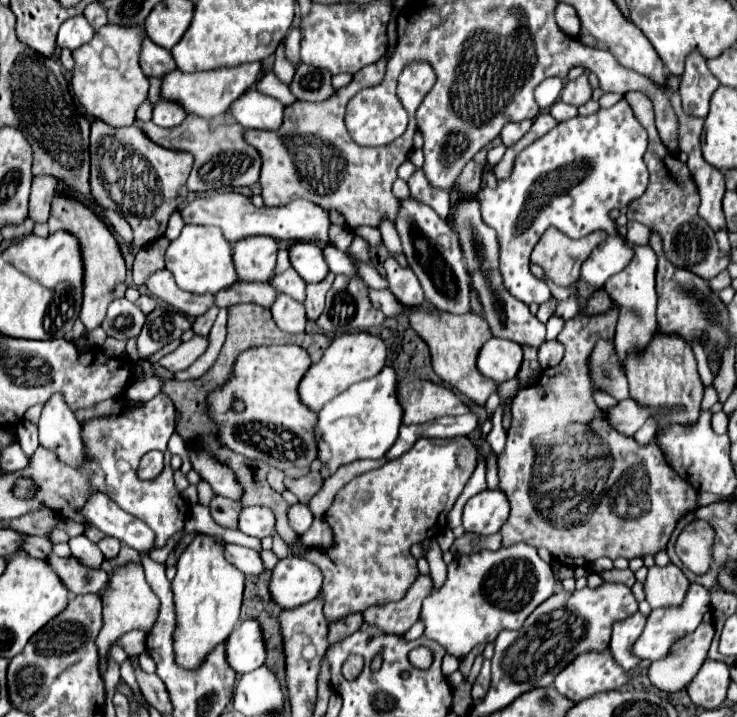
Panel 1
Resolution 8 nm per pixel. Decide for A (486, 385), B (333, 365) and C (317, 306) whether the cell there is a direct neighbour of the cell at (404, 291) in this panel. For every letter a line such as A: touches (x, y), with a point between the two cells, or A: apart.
A: touches (415, 304)
B: apart
C: apart

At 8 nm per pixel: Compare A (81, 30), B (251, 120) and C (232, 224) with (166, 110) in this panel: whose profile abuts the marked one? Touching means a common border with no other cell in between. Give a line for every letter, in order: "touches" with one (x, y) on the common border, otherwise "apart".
A: apart
B: apart
C: apart

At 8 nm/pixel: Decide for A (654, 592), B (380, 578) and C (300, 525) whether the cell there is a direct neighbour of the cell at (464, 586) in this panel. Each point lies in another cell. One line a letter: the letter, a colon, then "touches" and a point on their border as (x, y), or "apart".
A: apart
B: apart
C: apart

